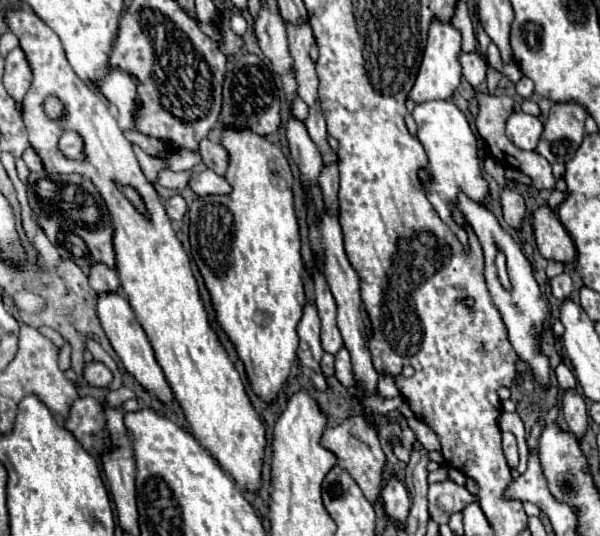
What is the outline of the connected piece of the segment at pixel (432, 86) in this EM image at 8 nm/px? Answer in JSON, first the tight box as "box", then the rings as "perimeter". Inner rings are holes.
{"box":[410,18,462,102],"perimeter":[[[434,18],[428,30],[428,42],[424,48],[424,58],[422,66],[416,78],[416,84],[410,92],[410,100],[414,102],[426,102],[426,100],[446,100],[452,96],[452,92],[460,86],[462,80],[462,66],[460,66],[460,56],[462,52],[462,34],[456,30],[450,22],[442,22],[440,18]]]}

